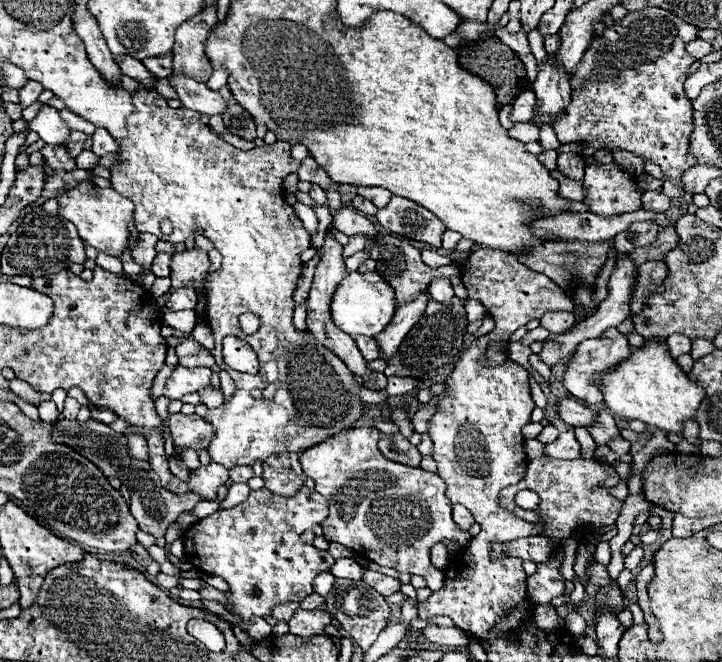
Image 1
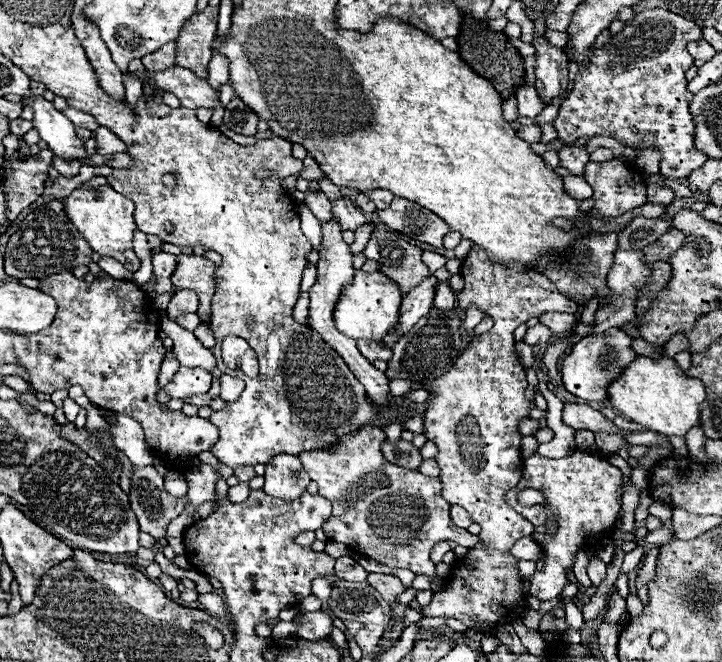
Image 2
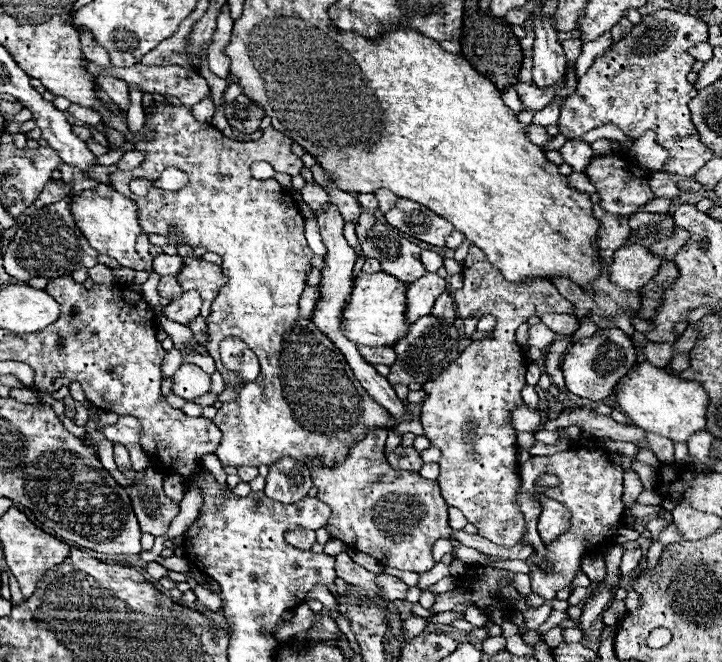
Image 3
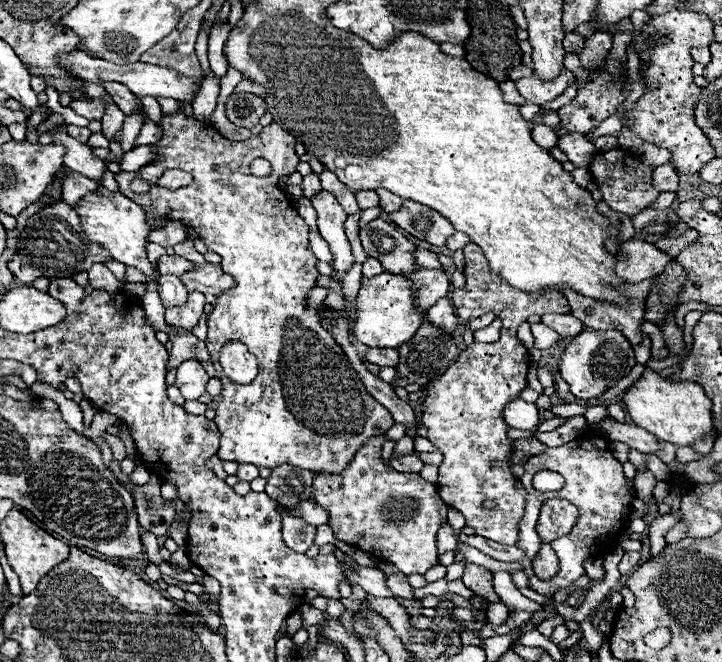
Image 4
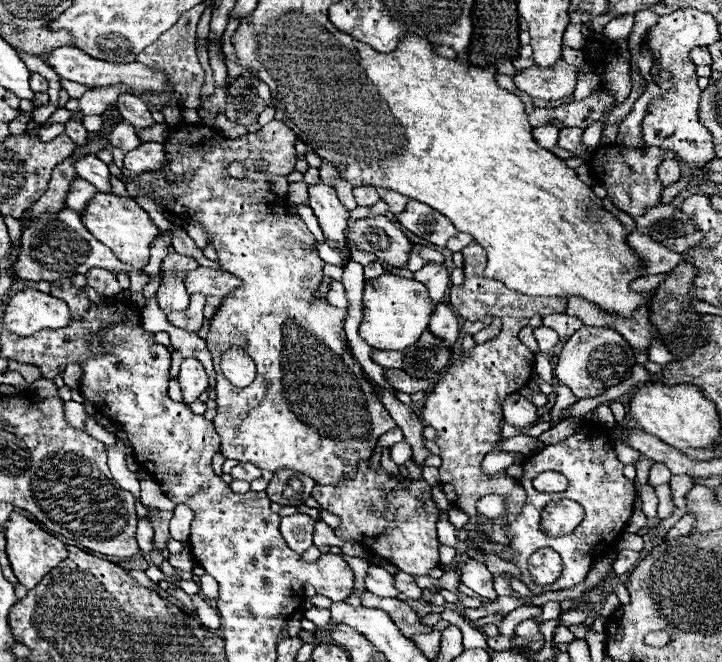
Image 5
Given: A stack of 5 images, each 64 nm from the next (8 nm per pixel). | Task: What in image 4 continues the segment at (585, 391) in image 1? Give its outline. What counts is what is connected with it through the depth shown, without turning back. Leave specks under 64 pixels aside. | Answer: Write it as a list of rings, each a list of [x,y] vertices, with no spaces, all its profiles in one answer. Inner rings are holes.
[[[590,329],[583,330],[578,334],[578,338],[572,338],[570,346],[566,346],[558,364],[558,372],[570,384],[570,390],[576,398],[590,400],[612,388],[620,378],[624,378],[632,370],[634,364],[634,350],[624,338],[624,334],[618,334],[618,330],[614,329]]]

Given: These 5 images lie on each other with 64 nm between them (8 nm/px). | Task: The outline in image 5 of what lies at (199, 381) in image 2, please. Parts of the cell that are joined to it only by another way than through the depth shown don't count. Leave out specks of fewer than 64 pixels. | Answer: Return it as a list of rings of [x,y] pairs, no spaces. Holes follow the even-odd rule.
[[[184,358],[178,380],[180,380],[182,396],[184,396],[186,404],[198,400],[198,396],[202,392],[206,392],[206,388],[208,388],[208,376],[198,358]]]

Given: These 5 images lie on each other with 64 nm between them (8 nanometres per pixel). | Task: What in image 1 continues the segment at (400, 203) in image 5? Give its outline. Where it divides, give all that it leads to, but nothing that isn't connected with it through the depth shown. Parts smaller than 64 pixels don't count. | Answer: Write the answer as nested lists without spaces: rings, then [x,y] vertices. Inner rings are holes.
[[[357,186],[356,190],[357,194],[360,194],[362,198],[366,198],[366,200],[370,200],[378,208],[384,208],[390,202],[390,198],[392,198],[392,194],[385,188]]]

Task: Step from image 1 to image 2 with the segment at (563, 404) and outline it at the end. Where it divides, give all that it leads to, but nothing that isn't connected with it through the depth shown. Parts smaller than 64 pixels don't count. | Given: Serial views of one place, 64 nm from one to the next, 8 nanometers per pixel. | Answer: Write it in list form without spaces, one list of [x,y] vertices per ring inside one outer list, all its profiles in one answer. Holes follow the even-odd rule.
[[[566,402],[564,412],[562,412],[562,422],[566,426],[576,428],[576,430],[590,430],[594,434],[606,432],[606,434],[620,434],[622,438],[628,434],[628,430],[618,428],[602,412],[586,406],[586,404],[570,404],[570,402]]]

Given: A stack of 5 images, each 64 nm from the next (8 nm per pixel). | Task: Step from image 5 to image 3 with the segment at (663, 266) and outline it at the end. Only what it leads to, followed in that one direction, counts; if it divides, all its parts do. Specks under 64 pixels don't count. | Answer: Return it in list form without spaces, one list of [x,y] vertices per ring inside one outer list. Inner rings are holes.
[[[622,246],[614,254],[614,262],[610,266],[610,280],[626,290],[638,290],[658,274],[658,268],[662,264],[664,260],[652,254],[646,246]]]

